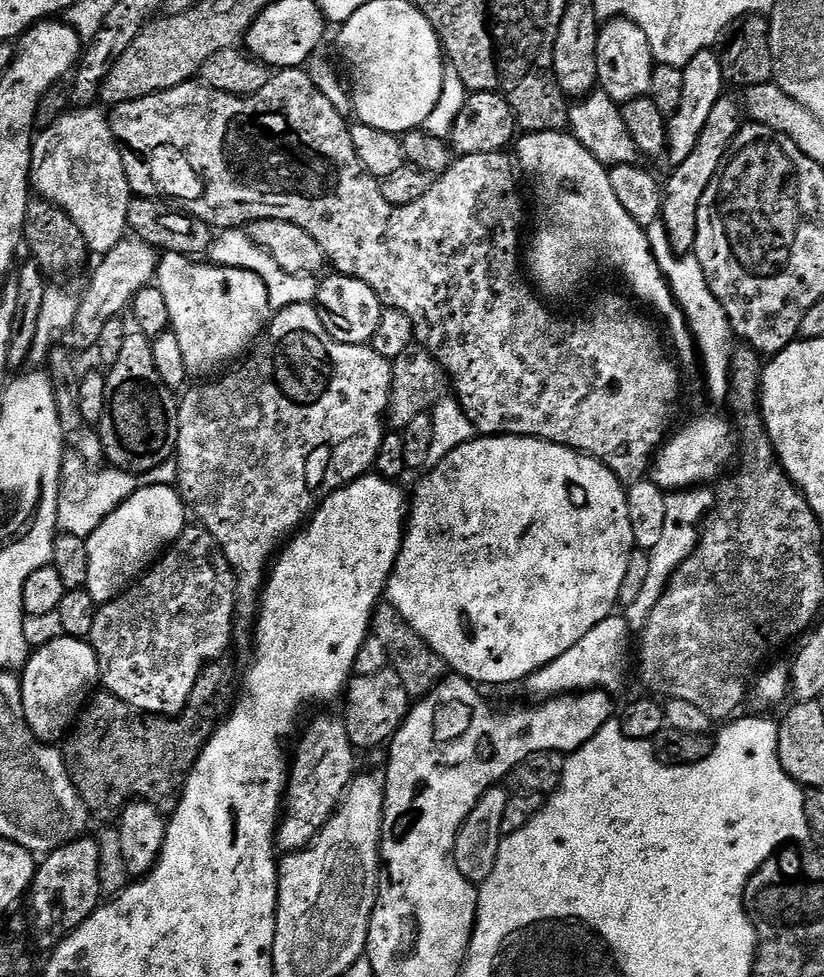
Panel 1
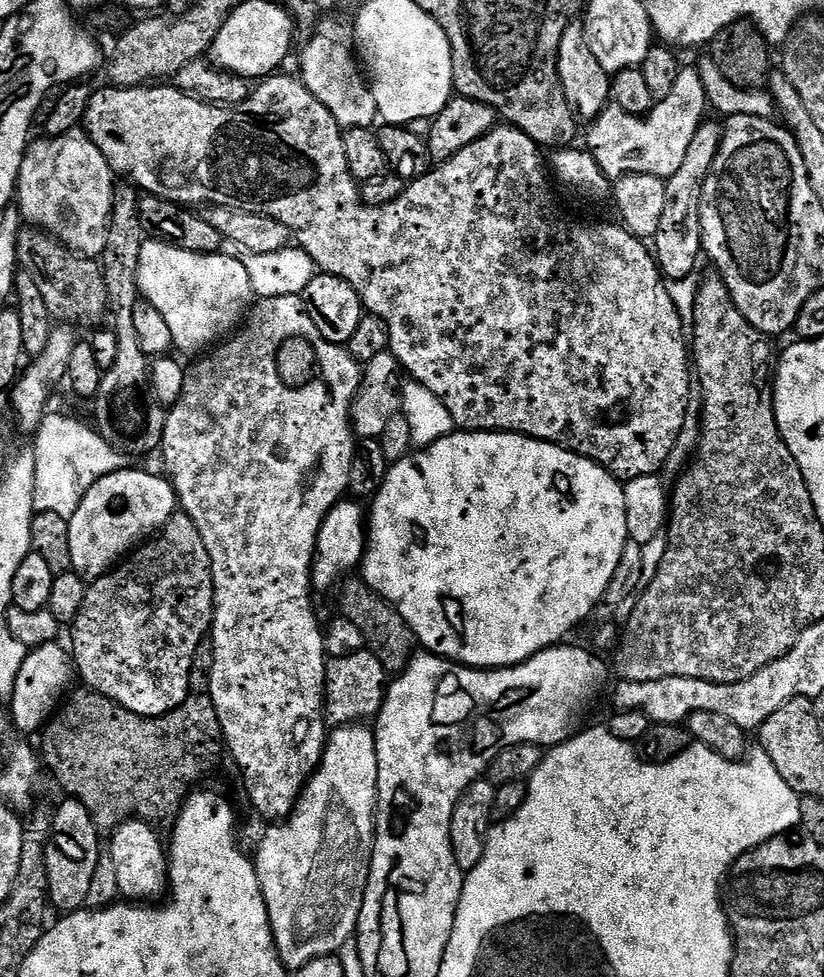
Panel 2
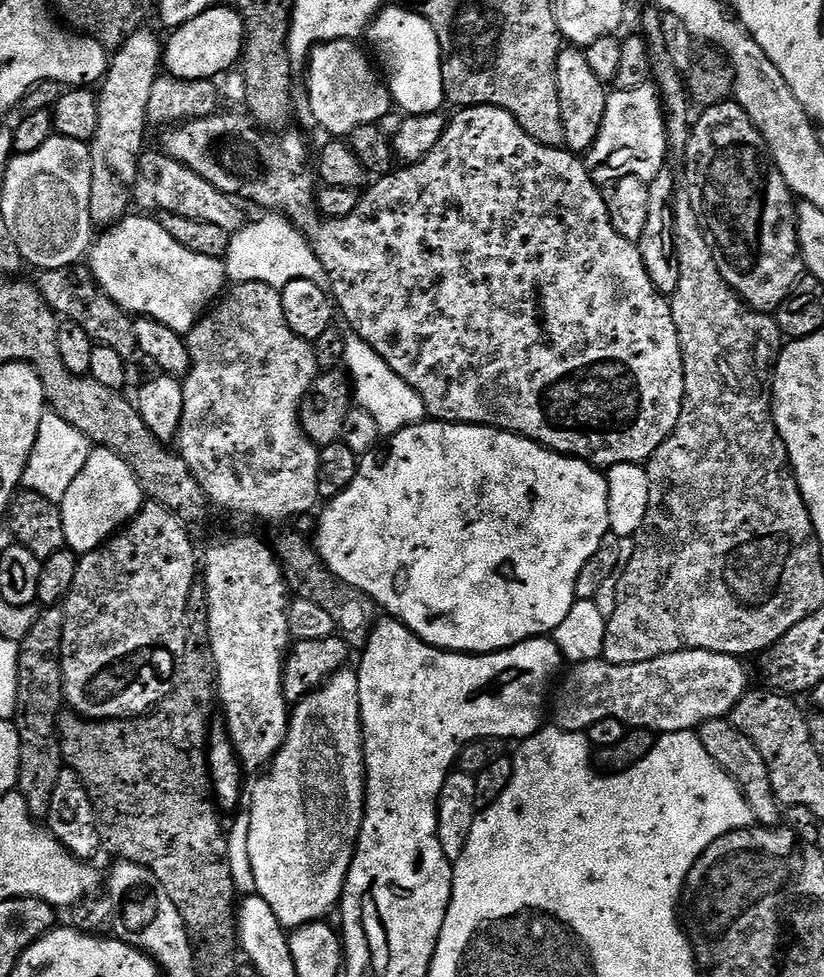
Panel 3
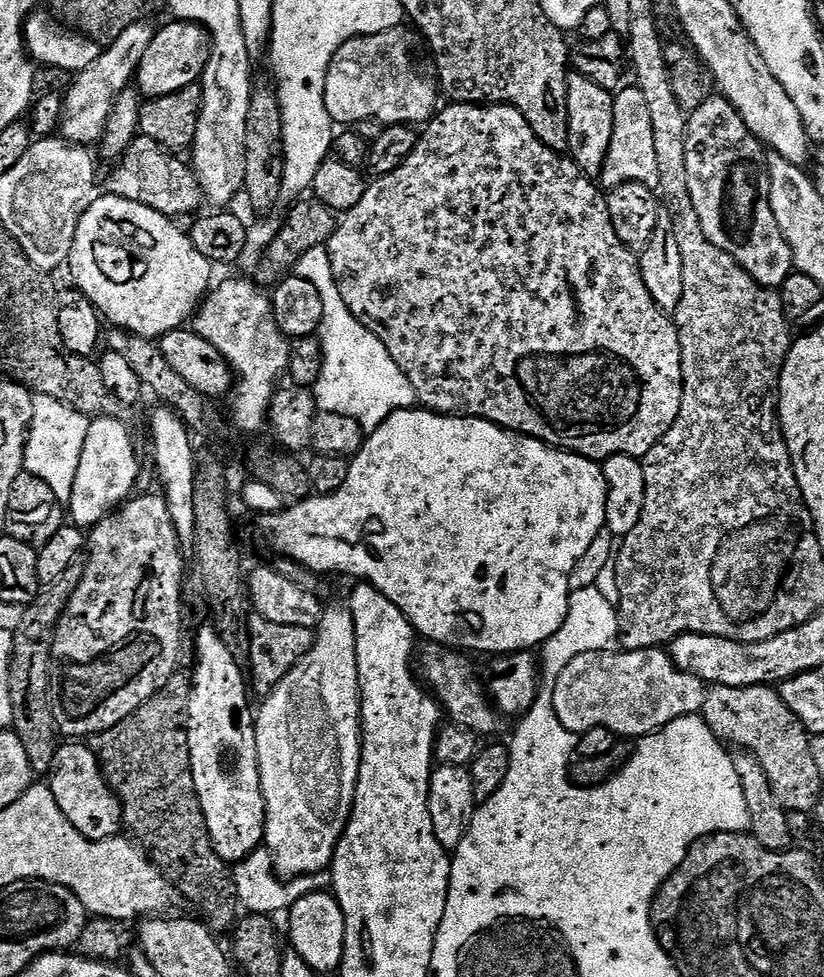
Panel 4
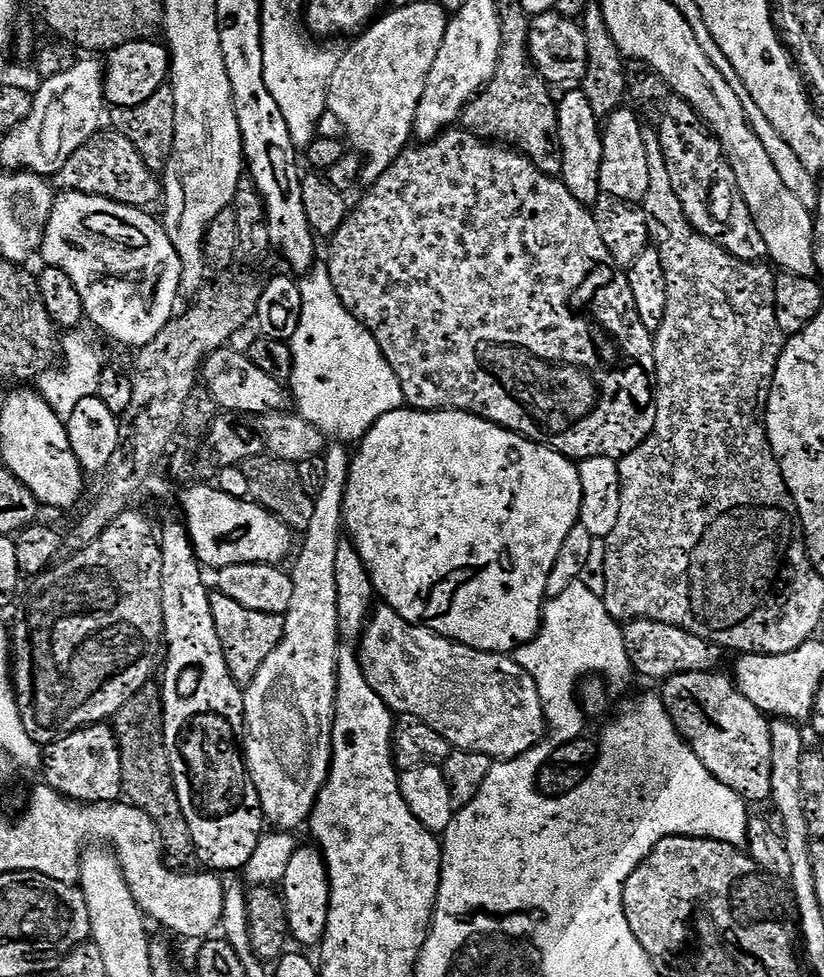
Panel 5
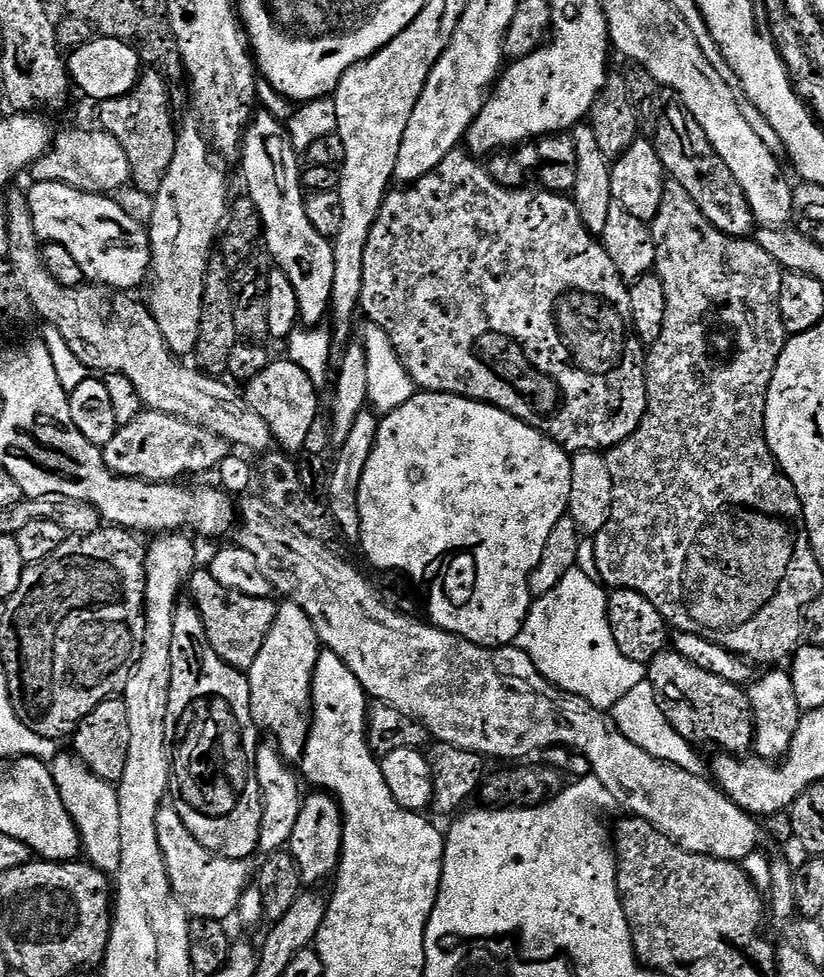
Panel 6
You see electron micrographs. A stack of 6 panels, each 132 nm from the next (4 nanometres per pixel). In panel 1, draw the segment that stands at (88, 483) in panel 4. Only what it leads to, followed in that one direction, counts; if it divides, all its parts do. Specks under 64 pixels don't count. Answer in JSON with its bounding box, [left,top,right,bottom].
[85,485,188,603]

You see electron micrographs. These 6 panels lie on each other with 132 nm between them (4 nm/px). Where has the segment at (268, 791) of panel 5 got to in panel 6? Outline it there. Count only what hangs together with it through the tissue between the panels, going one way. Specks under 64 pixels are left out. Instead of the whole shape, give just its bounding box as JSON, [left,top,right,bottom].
[246,602,322,762]

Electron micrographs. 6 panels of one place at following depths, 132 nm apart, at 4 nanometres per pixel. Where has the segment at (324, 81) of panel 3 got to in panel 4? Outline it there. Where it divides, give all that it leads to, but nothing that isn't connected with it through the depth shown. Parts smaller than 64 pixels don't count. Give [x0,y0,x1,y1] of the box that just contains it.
[324,27,438,126]

